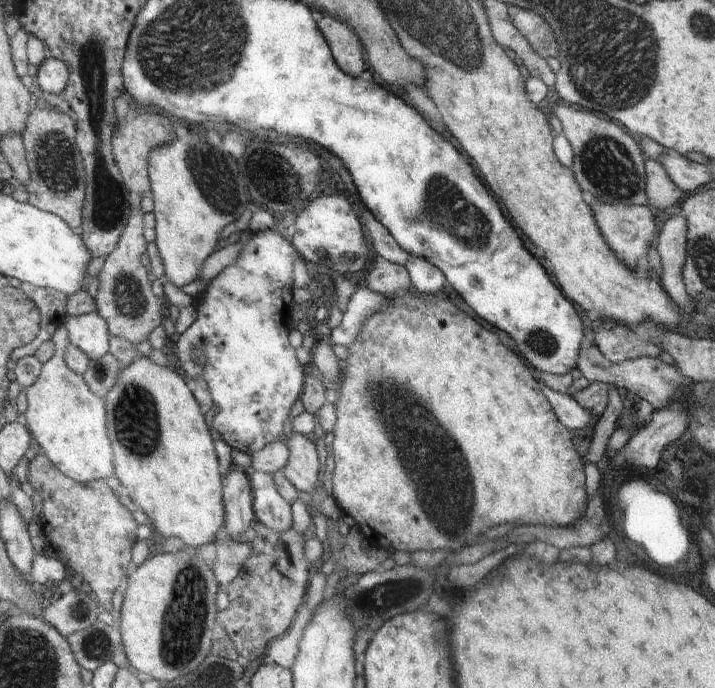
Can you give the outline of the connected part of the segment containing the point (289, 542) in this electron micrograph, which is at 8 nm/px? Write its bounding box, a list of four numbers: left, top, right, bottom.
[218,521,310,661]

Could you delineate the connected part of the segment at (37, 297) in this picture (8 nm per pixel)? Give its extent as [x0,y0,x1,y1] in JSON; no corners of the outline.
[13,283,68,362]

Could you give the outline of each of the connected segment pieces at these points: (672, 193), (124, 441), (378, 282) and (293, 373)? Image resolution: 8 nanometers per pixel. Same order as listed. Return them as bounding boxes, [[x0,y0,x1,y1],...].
[[646,158,682,210],[106,356,226,551],[366,252,413,298],[175,230,304,455]]

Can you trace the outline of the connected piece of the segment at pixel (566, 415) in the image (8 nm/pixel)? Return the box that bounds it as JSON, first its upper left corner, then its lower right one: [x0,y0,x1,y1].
[539,381,600,431]

